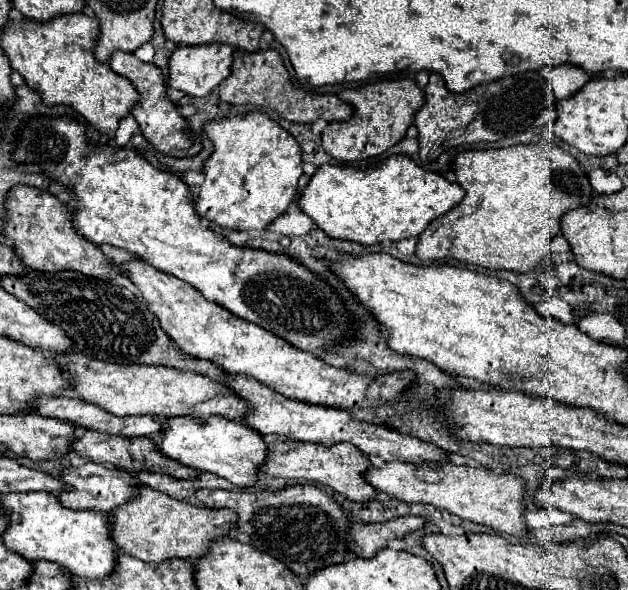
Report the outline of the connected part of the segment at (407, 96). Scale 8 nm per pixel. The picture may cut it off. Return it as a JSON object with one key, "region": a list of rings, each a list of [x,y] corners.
{"region":[[[408,78],[382,80],[382,82],[374,82],[374,84],[364,84],[364,86],[358,86],[358,88],[346,88],[338,96],[346,104],[350,104],[354,108],[354,114],[346,122],[330,122],[324,128],[324,132],[322,132],[322,148],[324,148],[326,154],[330,154],[332,158],[342,160],[342,162],[366,160],[366,158],[378,156],[378,154],[386,152],[388,148],[392,148],[396,142],[400,142],[406,136],[406,130],[412,126],[418,108],[424,104],[424,92],[418,88],[418,84],[414,80],[408,80]]]}

